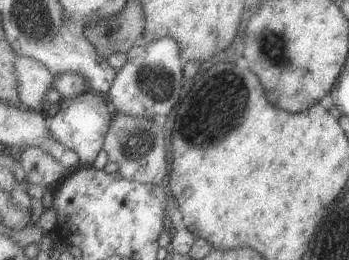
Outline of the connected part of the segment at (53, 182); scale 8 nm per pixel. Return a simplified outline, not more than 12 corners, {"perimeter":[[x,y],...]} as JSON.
{"perimeter":[[43,149],[20,159],[27,184],[54,188],[65,167]]}

